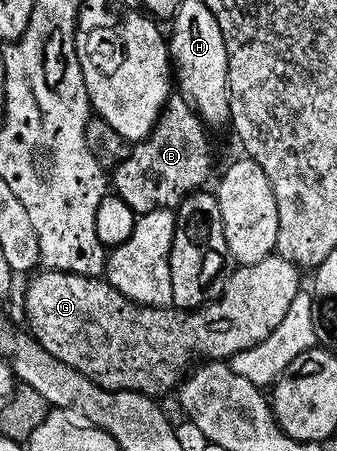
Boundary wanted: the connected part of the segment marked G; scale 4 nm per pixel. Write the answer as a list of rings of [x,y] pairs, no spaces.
[[[273,255],[233,270],[232,274],[227,274],[228,282],[227,277],[223,282],[225,285],[220,297],[213,296],[199,309],[186,310],[175,307],[155,309],[153,305],[137,303],[123,297],[108,280],[100,277],[44,269],[29,283],[24,293],[24,317],[28,320],[26,329],[43,349],[54,355],[54,359],[62,359],[66,367],[74,367],[74,371],[86,375],[86,379],[103,389],[143,393],[145,397],[160,399],[171,394],[184,381],[185,370],[196,361],[195,357],[231,359],[262,343],[262,339],[266,339],[266,335],[270,335],[270,331],[286,319],[290,303],[294,303],[302,291],[301,270],[285,257]]]

